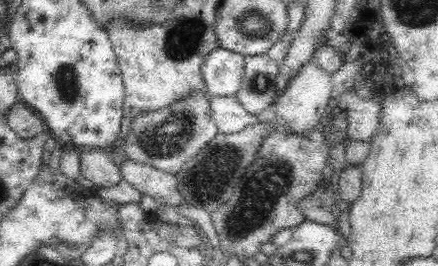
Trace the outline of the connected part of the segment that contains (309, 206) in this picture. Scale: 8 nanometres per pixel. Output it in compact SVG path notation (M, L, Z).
M326 172L320 175L320 181L316 183L314 191L302 199L298 199L298 211L302 212L302 217L322 225L326 225L334 230L338 229L338 215L333 214L333 209L341 203L339 190L334 190L330 180L326 178Z

